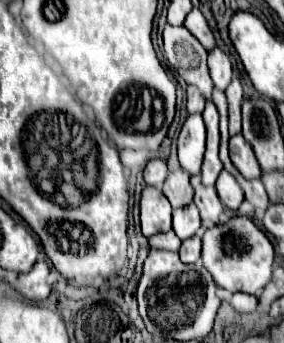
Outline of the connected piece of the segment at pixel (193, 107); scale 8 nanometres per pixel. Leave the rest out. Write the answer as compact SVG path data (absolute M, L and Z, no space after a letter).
M187 86L187 110L189 112L203 112L205 106L205 98L201 96L201 92L197 92L197 88Z

